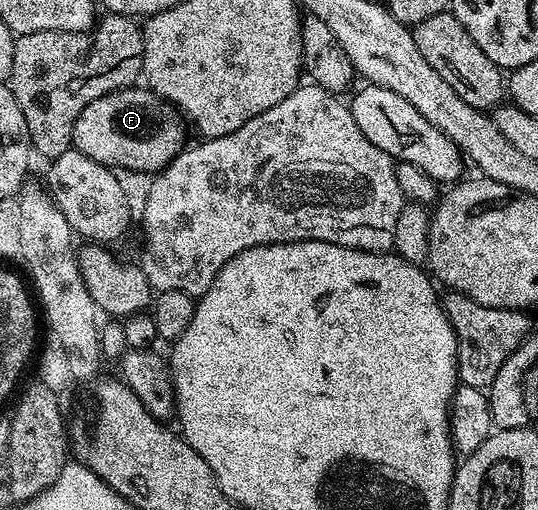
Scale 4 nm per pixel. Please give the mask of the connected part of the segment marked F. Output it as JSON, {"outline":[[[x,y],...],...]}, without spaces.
{"outline":[[[133,85],[98,97],[98,101],[90,101],[90,105],[78,113],[72,147],[86,157],[121,172],[155,173],[162,170],[178,152],[184,150],[186,123],[177,108],[165,103],[152,90],[141,87]]]}

